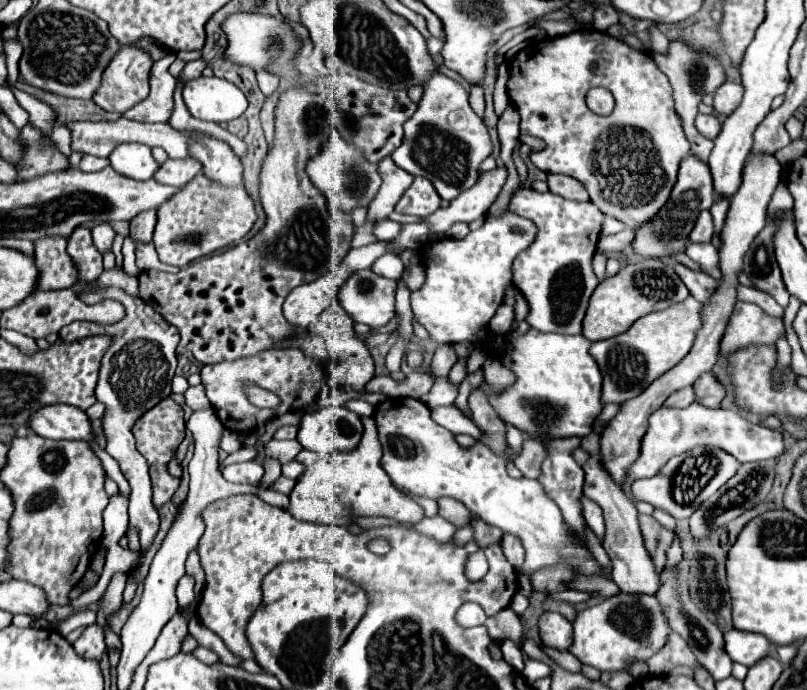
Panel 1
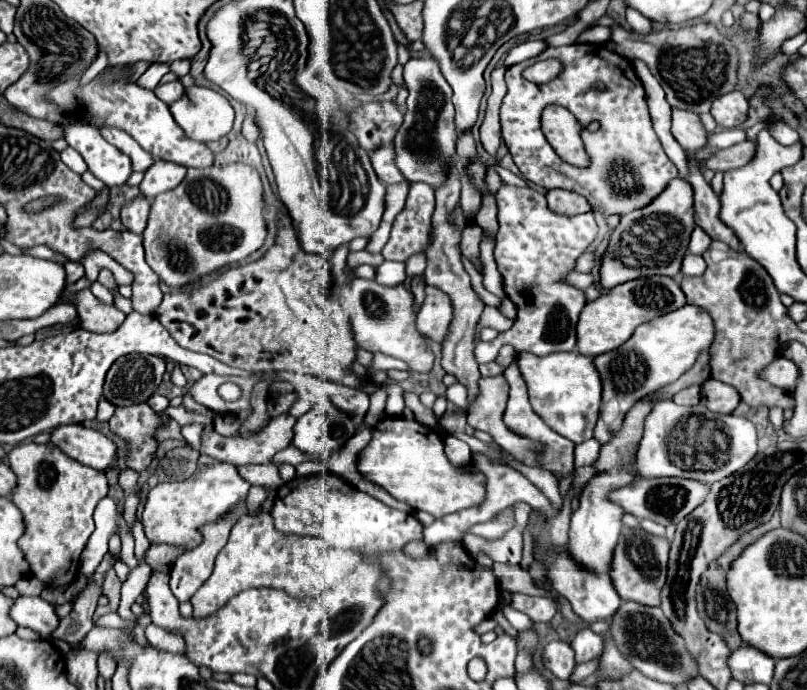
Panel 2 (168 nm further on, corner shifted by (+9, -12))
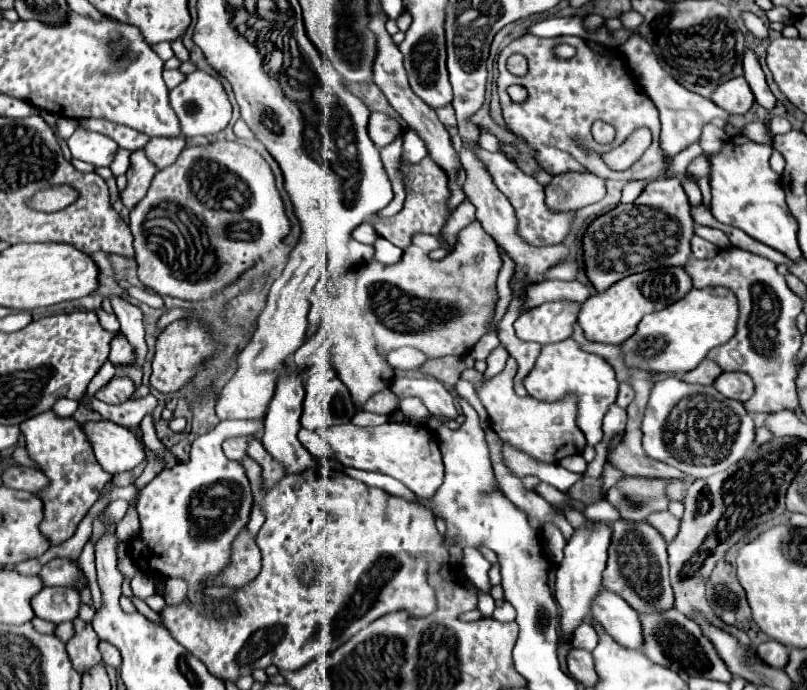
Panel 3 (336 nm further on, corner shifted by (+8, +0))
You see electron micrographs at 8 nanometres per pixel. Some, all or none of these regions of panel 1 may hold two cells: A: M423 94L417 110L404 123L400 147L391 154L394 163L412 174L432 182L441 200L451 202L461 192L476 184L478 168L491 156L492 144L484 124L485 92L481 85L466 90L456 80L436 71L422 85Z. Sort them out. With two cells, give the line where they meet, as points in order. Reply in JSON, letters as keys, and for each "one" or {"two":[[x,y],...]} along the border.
{"A":{"two":[[470,91],[468,102],[471,109],[482,119]]}}

